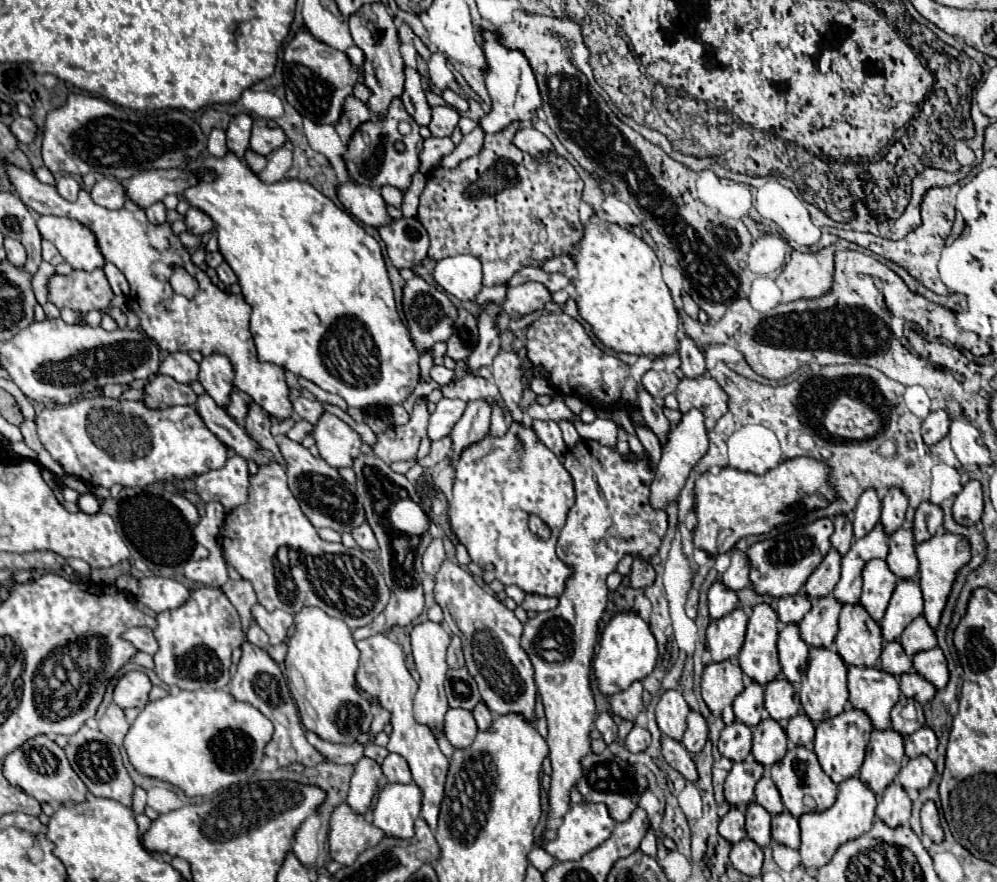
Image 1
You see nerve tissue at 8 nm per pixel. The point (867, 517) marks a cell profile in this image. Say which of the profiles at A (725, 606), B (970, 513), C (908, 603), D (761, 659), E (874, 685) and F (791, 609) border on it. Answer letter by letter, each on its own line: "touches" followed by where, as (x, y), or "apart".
A: apart
B: apart
C: apart
D: apart
E: apart
F: apart

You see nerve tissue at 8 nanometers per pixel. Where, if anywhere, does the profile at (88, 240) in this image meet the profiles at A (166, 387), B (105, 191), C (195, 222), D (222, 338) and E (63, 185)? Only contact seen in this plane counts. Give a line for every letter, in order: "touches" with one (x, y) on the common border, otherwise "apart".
A: apart
B: apart
C: apart
D: touches (80, 223)
E: apart

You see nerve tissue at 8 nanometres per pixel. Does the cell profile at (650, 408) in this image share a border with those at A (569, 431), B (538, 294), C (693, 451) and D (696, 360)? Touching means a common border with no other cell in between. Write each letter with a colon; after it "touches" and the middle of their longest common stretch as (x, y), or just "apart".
A: apart
B: apart
C: touches (668, 437)
D: apart

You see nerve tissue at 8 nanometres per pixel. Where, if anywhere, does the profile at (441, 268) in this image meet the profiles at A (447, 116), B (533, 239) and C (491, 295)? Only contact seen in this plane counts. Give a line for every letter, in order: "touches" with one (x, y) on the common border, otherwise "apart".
A: apart
B: touches (470, 255)
C: touches (475, 293)

